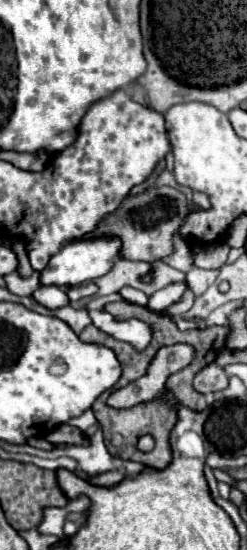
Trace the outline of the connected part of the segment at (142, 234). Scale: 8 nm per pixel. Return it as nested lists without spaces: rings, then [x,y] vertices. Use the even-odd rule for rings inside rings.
[[[172,187],[148,189],[140,195],[128,195],[114,213],[102,217],[98,227],[94,231],[86,233],[82,239],[88,241],[88,239],[96,239],[96,237],[118,237],[122,241],[122,249],[120,249],[118,257],[158,261],[172,253],[172,235],[178,233],[184,217],[194,209],[196,207],[180,191],[176,191]],[[158,201],[160,201],[160,209],[158,209]]]

